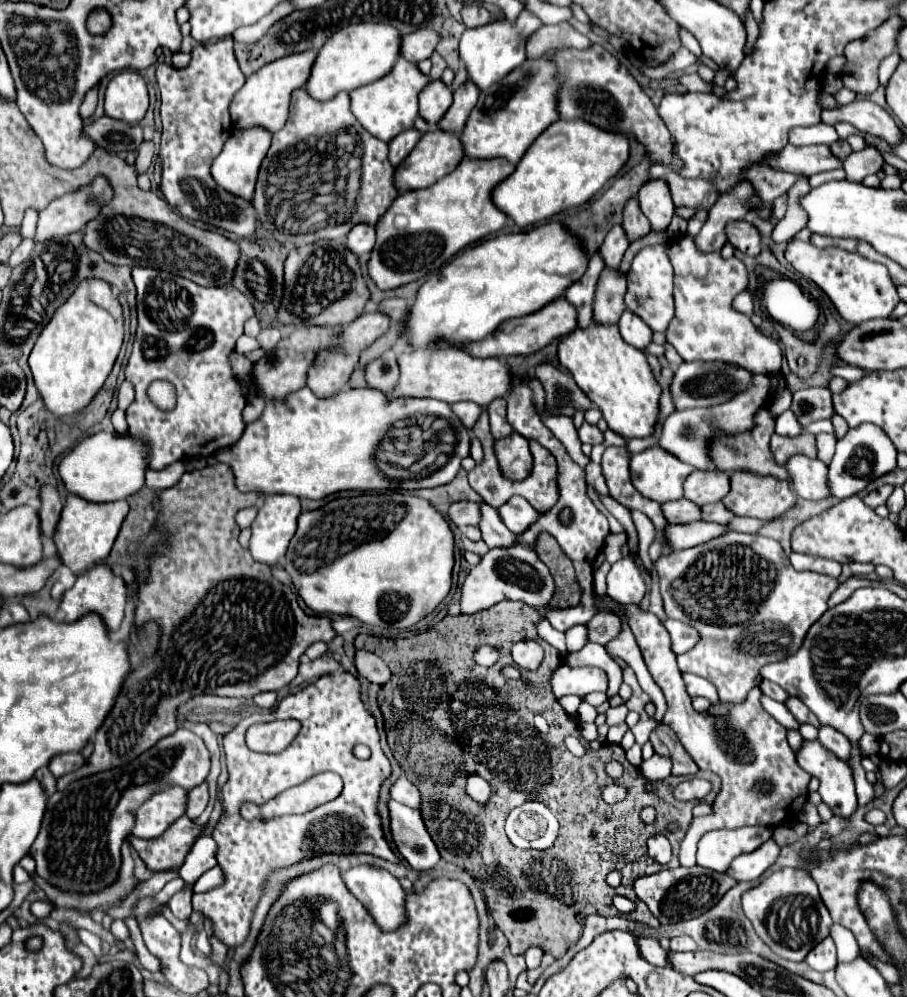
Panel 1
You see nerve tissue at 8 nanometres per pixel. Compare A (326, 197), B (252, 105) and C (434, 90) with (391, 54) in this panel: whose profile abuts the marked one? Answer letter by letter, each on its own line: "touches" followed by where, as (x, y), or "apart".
A: touches (323, 100)
B: touches (311, 68)
C: apart

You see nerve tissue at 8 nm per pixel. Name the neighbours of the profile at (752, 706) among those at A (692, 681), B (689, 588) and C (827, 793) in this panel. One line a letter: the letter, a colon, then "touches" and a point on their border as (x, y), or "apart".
A: touches (685, 687)
B: touches (740, 702)
C: touches (801, 766)

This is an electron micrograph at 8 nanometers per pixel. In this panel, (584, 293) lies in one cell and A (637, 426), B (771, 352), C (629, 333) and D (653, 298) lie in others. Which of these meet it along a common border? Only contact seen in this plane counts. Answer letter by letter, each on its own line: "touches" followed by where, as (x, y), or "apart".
A: touches (584, 328)
B: apart
C: apart
D: apart

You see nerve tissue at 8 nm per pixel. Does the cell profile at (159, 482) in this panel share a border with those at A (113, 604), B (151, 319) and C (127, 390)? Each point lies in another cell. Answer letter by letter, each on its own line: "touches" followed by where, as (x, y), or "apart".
A: apart
B: touches (165, 467)
C: apart

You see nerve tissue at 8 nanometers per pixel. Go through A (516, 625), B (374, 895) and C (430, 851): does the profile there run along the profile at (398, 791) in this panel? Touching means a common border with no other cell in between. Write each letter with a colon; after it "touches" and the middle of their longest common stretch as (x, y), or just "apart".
A: touches (416, 787)
B: apart
C: touches (404, 804)

